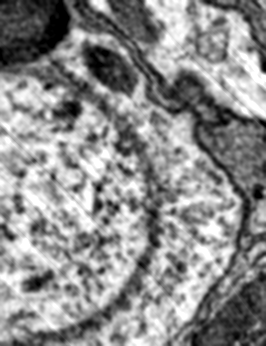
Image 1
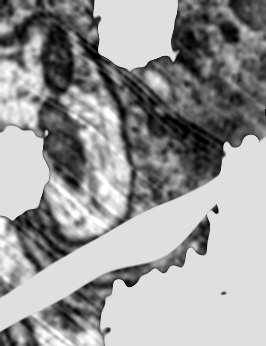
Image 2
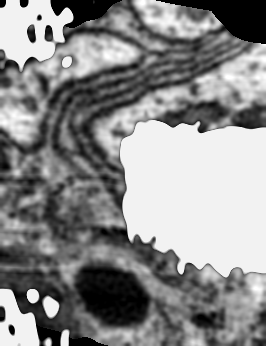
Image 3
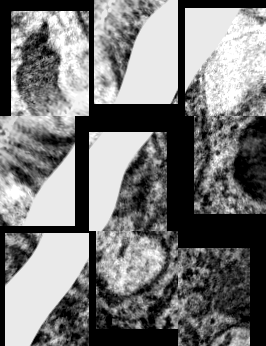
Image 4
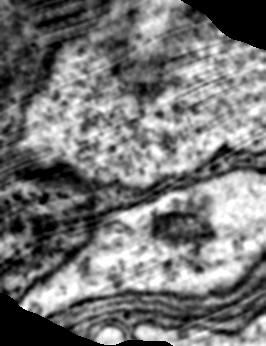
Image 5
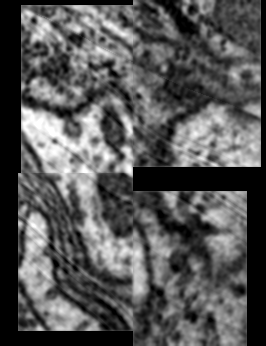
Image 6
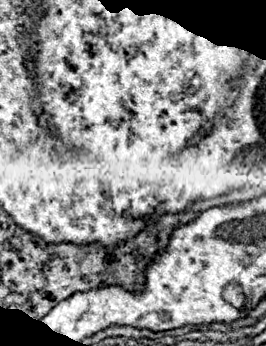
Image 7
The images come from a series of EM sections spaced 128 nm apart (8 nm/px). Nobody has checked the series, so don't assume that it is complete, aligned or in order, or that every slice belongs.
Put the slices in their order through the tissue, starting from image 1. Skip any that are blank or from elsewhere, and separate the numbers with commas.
1, 7, 5, 6, 2, 3, 4

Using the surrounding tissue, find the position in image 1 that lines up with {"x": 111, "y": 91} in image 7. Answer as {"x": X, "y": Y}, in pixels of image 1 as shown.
{"x": 60, "y": 211}

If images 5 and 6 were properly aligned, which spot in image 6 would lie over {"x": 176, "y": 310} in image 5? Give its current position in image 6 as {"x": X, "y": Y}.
{"x": 56, "y": 251}

